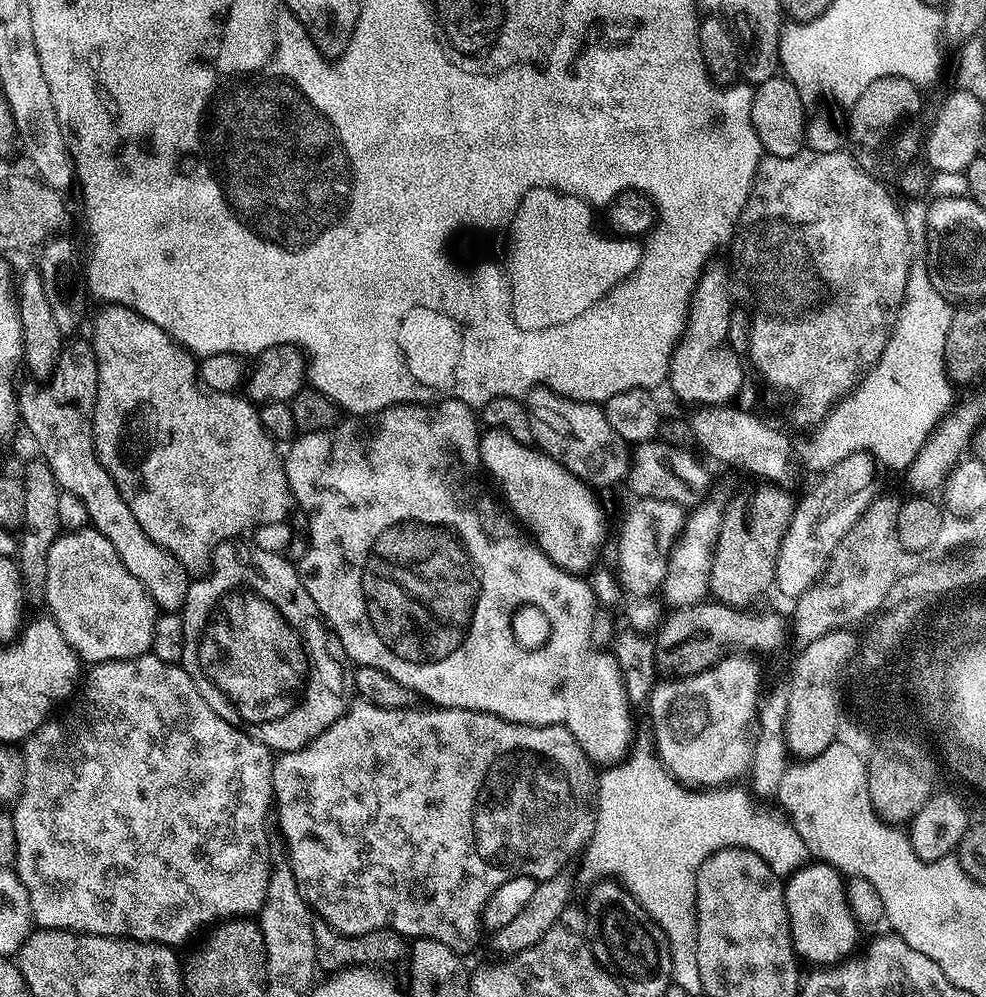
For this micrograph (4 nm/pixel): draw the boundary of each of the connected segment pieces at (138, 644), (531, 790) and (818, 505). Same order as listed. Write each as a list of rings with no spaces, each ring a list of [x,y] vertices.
[[[96,527],[79,528],[77,532],[65,531],[59,535],[50,546],[48,569],[42,587],[42,592],[48,595],[48,608],[58,630],[68,638],[68,645],[74,649],[81,661],[89,665],[104,664],[107,660],[132,660],[135,656],[145,655],[156,636],[156,616],[158,609],[150,594],[122,566],[122,558],[110,538],[103,536]]]
[[[359,698],[353,699],[348,707],[344,709],[342,715],[333,722],[318,738],[314,738],[306,746],[302,746],[293,752],[281,752],[275,757],[272,766],[272,795],[274,797],[274,816],[280,819],[280,832],[284,835],[284,840],[288,843],[288,859],[293,876],[297,880],[298,890],[305,903],[319,919],[326,921],[335,932],[341,932],[343,936],[361,936],[374,930],[383,928],[393,928],[405,938],[434,938],[442,942],[442,946],[450,946],[450,950],[461,954],[467,954],[472,947],[480,940],[482,933],[482,921],[484,918],[484,907],[502,886],[502,882],[510,882],[510,878],[515,876],[531,876],[533,880],[556,880],[559,872],[588,847],[590,838],[594,834],[596,825],[596,809],[594,807],[594,765],[588,759],[588,755],[582,750],[580,743],[570,734],[570,730],[563,724],[515,724],[512,720],[504,720],[500,716],[491,716],[488,712],[475,712],[465,708],[442,708],[439,706],[413,706],[410,708],[399,708],[398,710],[382,710],[370,702]]]
[[[867,452],[850,454],[838,462],[813,492],[805,494],[793,507],[792,517],[776,555],[775,591],[797,598],[817,585],[827,570],[838,542],[874,499],[872,493],[873,457]]]

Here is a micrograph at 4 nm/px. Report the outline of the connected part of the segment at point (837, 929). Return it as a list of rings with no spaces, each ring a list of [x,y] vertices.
[[[809,862],[803,868],[797,868],[787,877],[784,886],[784,901],[788,911],[788,925],[792,931],[792,947],[796,949],[797,957],[801,961],[809,960],[812,966],[835,966],[853,955],[856,939],[862,931],[852,912],[852,902],[848,899],[845,877],[839,868],[823,862]]]

